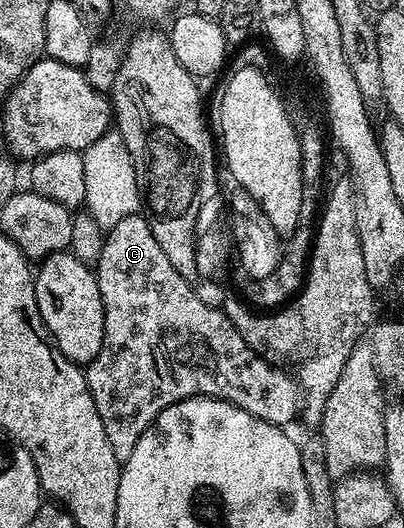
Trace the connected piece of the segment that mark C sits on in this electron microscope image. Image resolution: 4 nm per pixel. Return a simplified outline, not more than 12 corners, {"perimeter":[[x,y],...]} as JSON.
{"perimeter":[[145,214],[105,232],[84,370],[119,463],[161,411],[283,429],[297,378],[172,269]]}

